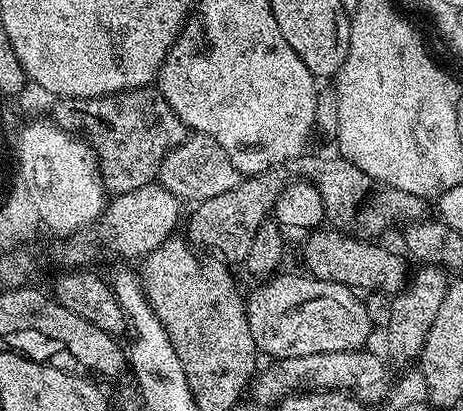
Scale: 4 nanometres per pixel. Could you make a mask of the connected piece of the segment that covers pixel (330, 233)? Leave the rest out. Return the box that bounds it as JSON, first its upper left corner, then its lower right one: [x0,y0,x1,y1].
[301,227,411,295]

